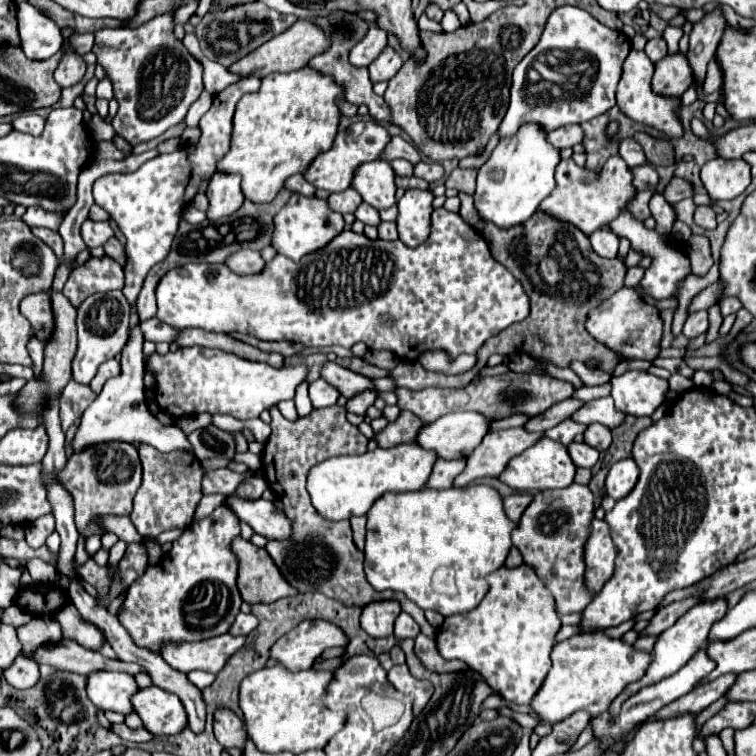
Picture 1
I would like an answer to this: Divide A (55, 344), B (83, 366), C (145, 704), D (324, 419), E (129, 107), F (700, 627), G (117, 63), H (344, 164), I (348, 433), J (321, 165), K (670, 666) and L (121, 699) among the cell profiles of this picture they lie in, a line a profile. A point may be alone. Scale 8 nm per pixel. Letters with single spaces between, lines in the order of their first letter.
A
B
C
D I
E G
F K
H J
L

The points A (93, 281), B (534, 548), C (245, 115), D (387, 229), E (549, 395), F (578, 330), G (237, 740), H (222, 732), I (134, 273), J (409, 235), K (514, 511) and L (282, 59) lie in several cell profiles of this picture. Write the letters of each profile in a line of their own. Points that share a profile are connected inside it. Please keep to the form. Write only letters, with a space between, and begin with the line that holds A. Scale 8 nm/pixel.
A
B
C
D
E
F
G H
I
J
K
L

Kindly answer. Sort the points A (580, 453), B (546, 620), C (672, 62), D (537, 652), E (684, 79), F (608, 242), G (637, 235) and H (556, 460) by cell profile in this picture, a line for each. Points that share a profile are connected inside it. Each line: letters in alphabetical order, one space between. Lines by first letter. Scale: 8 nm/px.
A
B D
C E
F
G
H

